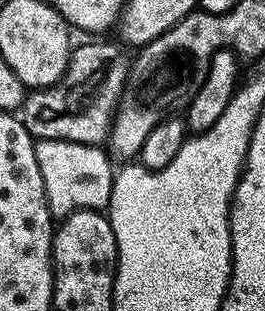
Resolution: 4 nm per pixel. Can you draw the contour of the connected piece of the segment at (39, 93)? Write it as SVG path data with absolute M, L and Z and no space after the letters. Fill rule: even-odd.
M115 41L116 43L84 43L75 48L72 52L72 58L68 61L68 67L64 70L63 77L58 80L54 85L49 87L38 87L32 90L29 90L24 96L24 104L20 106L18 112L18 118L28 132L32 134L33 140L39 139L50 139L56 138L61 139L62 141L70 142L80 142L100 145L107 140L108 132L112 130L112 121L116 117L117 110L120 106L120 96L124 93L124 88L128 86L130 82L130 74L128 75L128 70L132 67L132 59L128 56L129 48L125 46L123 42Z

